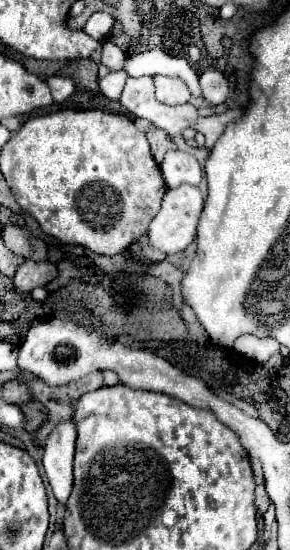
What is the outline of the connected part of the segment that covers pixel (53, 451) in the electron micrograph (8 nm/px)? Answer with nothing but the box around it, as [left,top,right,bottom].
[44,422,76,504]

